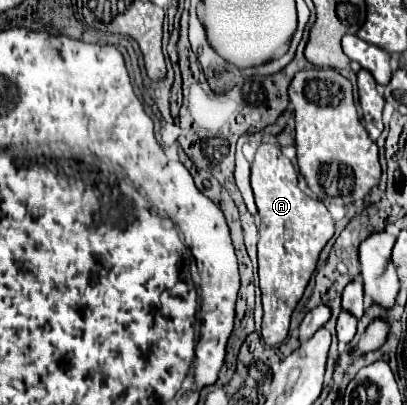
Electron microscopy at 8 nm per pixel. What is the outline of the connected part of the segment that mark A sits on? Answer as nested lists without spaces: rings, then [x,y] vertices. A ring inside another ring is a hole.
[[[264,142],[256,150],[252,162],[252,190],[260,217],[258,274],[264,306],[262,340],[270,346],[278,346],[288,334],[292,310],[310,282],[322,248],[334,236],[334,220],[320,200],[306,196],[298,188],[298,174],[292,162],[274,142]]]

